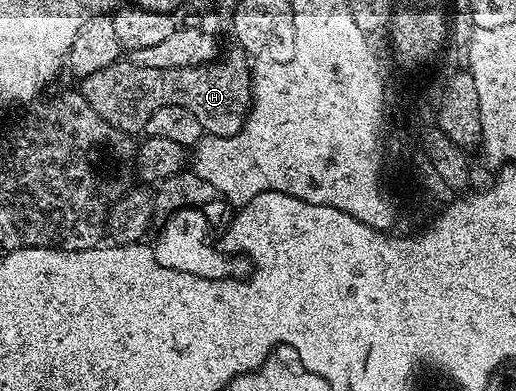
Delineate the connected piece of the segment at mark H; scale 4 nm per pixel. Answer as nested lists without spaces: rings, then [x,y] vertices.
[[[231,47],[227,53],[225,50],[217,61],[209,61],[206,65],[168,71],[156,71],[156,67],[136,67],[129,59],[120,59],[116,64],[104,67],[104,71],[96,71],[81,78],[80,85],[82,96],[88,99],[92,111],[96,111],[100,119],[131,135],[141,134],[148,119],[152,119],[152,114],[160,111],[160,107],[185,107],[187,111],[192,111],[192,115],[196,115],[196,119],[200,119],[203,134],[211,137],[235,137],[244,127],[254,99],[252,65],[246,54],[237,47]]]

